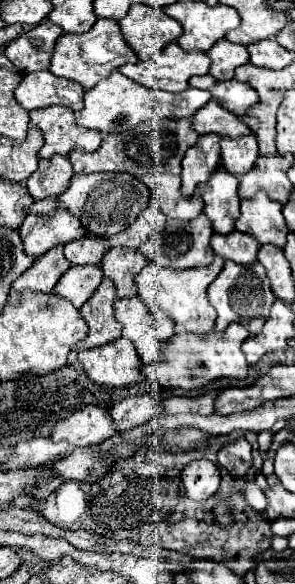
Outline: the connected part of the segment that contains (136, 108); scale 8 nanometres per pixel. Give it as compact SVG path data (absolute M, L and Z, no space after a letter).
M113 71L107 79L103 79L99 85L89 89L85 93L85 107L77 117L77 123L85 129L95 129L99 133L123 133L127 129L137 127L143 121L153 121L153 119L183 119L183 117L193 117L207 101L211 95L201 89L187 89L181 93L167 93L167 91L155 91L149 87L143 87L119 71Z

